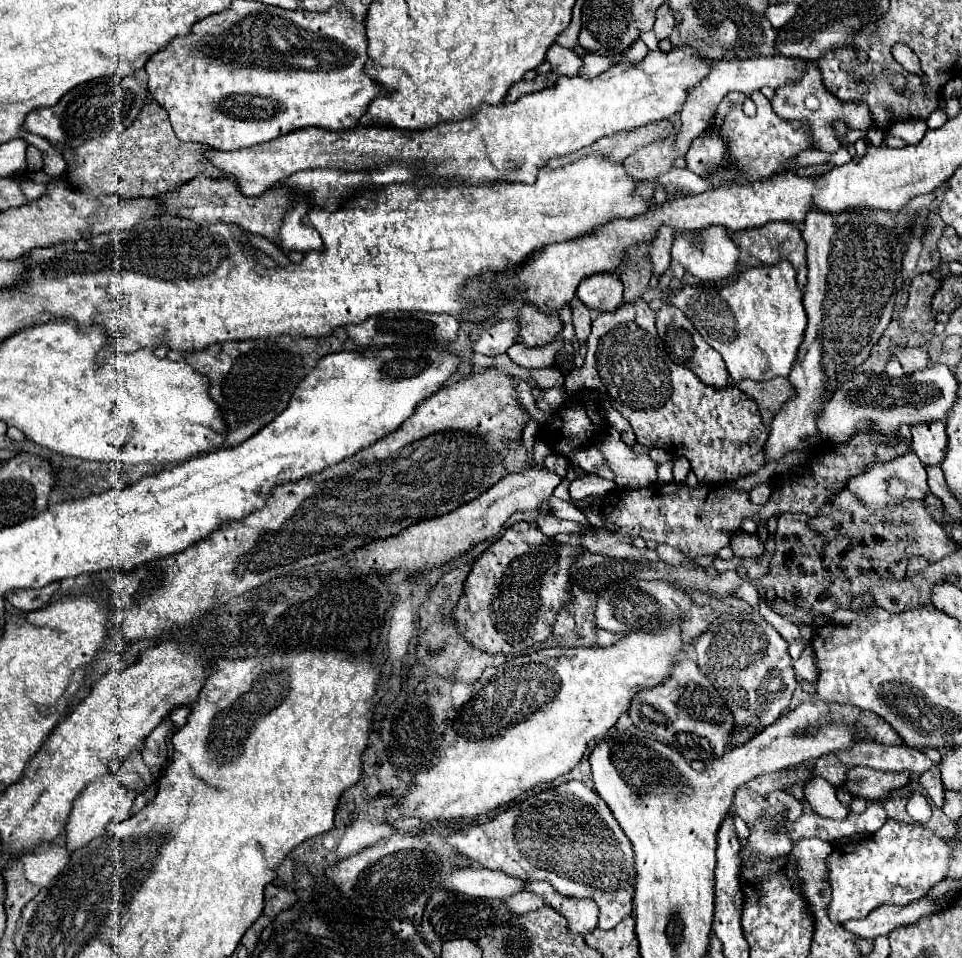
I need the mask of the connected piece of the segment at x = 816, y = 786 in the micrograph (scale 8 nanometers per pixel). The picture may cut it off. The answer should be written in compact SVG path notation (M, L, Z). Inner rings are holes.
M813 777L811 783L807 783L805 797L811 809L822 817L841 820L845 819L849 813L849 809L837 801L835 787L821 777Z

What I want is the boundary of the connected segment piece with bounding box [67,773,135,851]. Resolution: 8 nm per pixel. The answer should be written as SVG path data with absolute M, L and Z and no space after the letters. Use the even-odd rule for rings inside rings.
M113 773L104 776L103 779L97 779L95 789L93 789L93 783L87 785L87 789L75 799L73 811L71 811L69 821L67 821L67 845L69 845L69 851L87 845L95 837L101 837L109 823L123 821L123 819L131 817L133 799L135 799L133 789L127 789L127 787L119 785L119 781L115 781L115 774Z

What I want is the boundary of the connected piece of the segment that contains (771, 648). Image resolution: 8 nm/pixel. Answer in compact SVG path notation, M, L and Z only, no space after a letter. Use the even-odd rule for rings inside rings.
M757 609L717 615L709 631L695 641L699 671L707 675L707 679L715 685L715 689L731 709L735 721L735 733L731 735L729 745L731 749L747 741L735 739L735 735L747 731L753 737L767 725L775 723L775 719L787 711L793 691L797 689L797 679L791 667L787 647L789 643L779 635L773 625L763 619Z

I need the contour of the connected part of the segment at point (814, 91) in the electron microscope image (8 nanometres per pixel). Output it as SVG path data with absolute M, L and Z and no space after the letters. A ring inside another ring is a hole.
M807 65L807 73L801 81L783 85L775 91L771 99L773 111L783 119L799 119L809 121L809 127L813 129L813 147L819 151L837 151L841 147L841 139L837 137L833 123L843 121L849 128L868 130L874 127L871 111L863 103L843 103L833 93L829 93L821 81L821 71L815 65Z

